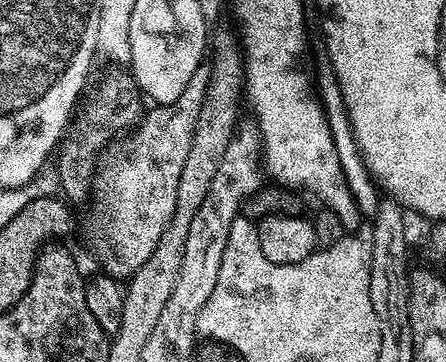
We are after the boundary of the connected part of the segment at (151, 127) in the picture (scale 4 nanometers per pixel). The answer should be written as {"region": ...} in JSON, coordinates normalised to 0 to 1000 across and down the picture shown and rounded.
{"region":[[[455,171],[433,196],[428,215],[415,227],[410,260],[401,260],[392,282],[336,296],[336,309],[332,301],[318,318],[316,340],[233,423],[215,467],[213,517],[197,566],[200,663],[217,693],[220,724],[235,738],[229,743],[256,768],[287,768],[307,754],[312,735],[321,735],[321,724],[339,713],[339,699],[348,693],[348,669],[365,657],[365,635],[374,635],[374,613],[383,613],[383,591],[392,591],[401,481],[410,481],[410,459],[419,450],[419,425],[428,417],[437,370],[437,337],[446,337],[446,304],[455,304],[455,271],[464,260],[473,215],[469,185],[466,174]]]}

